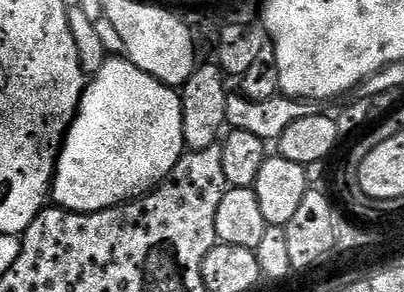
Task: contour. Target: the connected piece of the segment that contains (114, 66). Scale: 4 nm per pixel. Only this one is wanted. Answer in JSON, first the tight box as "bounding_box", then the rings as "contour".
{"bounding_box":[53,56,185,214],"contour":[[[119,56],[119,58],[107,57],[106,63],[100,68],[100,72],[87,81],[78,110],[74,113],[74,121],[71,122],[69,130],[66,131],[66,137],[62,140],[62,149],[58,151],[58,162],[54,166],[53,205],[77,214],[91,214],[92,212],[107,210],[113,206],[120,206],[124,202],[132,202],[157,186],[159,182],[163,182],[172,172],[172,168],[176,168],[176,164],[182,159],[185,150],[181,93],[175,87],[165,86],[160,80],[148,76],[148,72],[140,72],[140,68],[136,68],[136,64],[132,64],[130,59],[125,56]]]}

